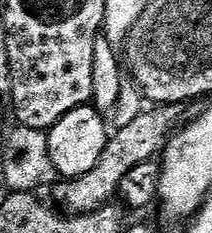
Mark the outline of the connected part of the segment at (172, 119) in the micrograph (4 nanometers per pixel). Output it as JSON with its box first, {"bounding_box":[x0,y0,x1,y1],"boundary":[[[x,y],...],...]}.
{"bounding_box":[52,104,185,215],"boundary":[[[164,104],[152,109],[144,110],[128,126],[116,130],[104,147],[99,165],[95,165],[91,172],[78,179],[67,179],[53,184],[52,202],[62,212],[71,215],[82,215],[95,212],[112,204],[120,192],[123,177],[129,169],[142,164],[149,159],[154,160],[163,150],[172,132],[182,122],[181,115],[185,111],[182,104]]]}

